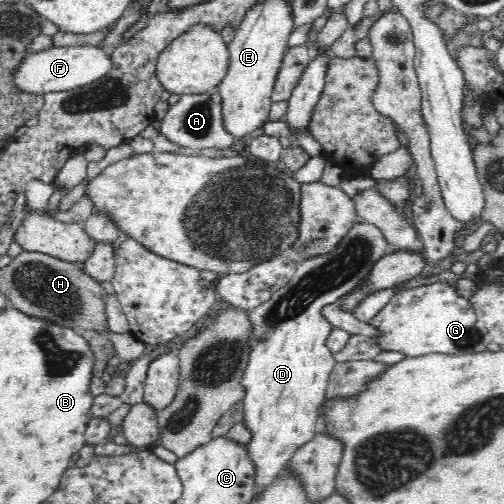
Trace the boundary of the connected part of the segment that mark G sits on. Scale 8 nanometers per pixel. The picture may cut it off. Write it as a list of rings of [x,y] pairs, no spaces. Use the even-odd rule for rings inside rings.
[[[448,278],[420,285],[391,296],[380,312],[365,322],[376,332],[374,340],[381,352],[398,352],[404,356],[425,354],[478,354],[487,350],[491,339],[467,298],[456,291]]]

